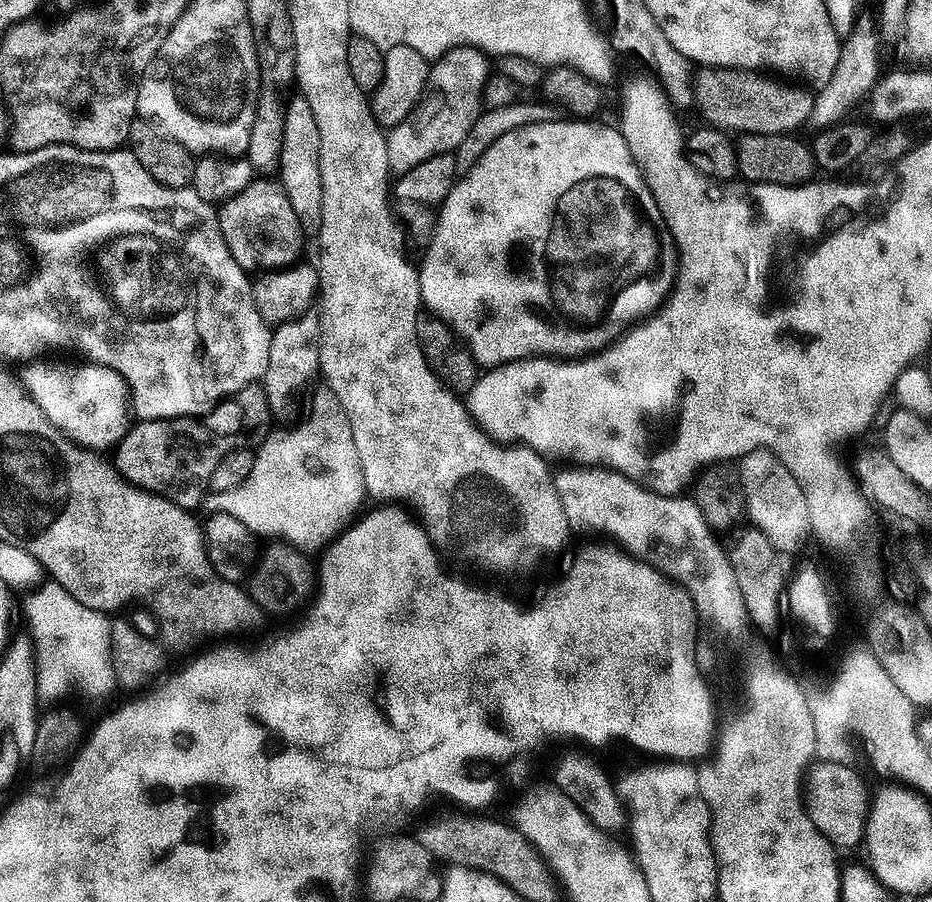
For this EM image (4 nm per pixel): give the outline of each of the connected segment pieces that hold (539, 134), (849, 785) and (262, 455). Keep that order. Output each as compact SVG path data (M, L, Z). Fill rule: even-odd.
M555 118L548 121L539 121L536 124L524 125L520 129L510 130L509 133L502 135L481 157L473 162L468 171L457 179L455 186L450 190L450 194L446 194L444 203L439 205L436 212L436 229L434 230L434 238L430 240L430 246L423 249L422 256L424 261L419 261L418 271L420 273L420 299L423 307L427 309L431 315L439 318L443 324L447 324L457 336L460 337L465 348L476 360L477 365L481 369L487 370L496 368L500 364L509 364L515 360L527 360L529 358L587 358L597 352L608 347L613 340L619 340L625 331L637 322L643 321L645 318L651 317L653 313L667 300L672 290L673 284L676 282L676 274L678 271L678 251L676 249L676 241L672 238L672 231L668 228L668 223L662 218L662 214L658 210L658 206L654 202L654 194L648 188L644 181L644 175L640 173L640 167L634 162L634 158L630 154L630 150L626 146L626 138L620 133L619 127L608 124L595 124L597 121L592 118L567 118L561 120Z
M825 760L816 762L807 769L802 784L802 799L808 817L814 826L837 849L852 848L864 839L864 827L868 821L870 791L856 772L848 769L847 763Z
M320 386L311 393L310 404L311 400L312 417L309 420L301 419L295 426L289 427L292 428L289 432L276 430L264 437L255 449L254 470L246 474L241 484L221 492L209 491L202 500L209 513L230 514L230 518L238 518L238 522L257 537L272 536L268 538L291 544L305 554L312 554L315 548L320 550L331 544L361 515L366 501L362 462L358 462L358 446L354 446L354 430L350 430L350 422L338 398L327 386Z

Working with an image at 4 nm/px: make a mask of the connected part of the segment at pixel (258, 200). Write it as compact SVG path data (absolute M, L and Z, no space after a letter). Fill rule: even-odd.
M253 179L246 190L219 205L218 215L226 246L230 254L234 254L234 262L238 262L245 272L256 274L261 270L291 268L301 259L306 234L298 222L298 214L294 214L294 206L290 206L290 198L286 198L275 179Z

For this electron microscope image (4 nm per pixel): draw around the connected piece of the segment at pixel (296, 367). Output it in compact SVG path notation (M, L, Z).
M305 314L298 317L298 319L296 320L291 320L290 322L286 322L285 324L275 325L272 337L270 338L270 362L266 362L266 374L264 375L264 379L262 381L264 385L264 392L266 395L268 395L268 401L270 402L270 410L272 411L273 417L275 417L277 421L280 421L280 420L292 420L288 422L299 421L302 416L302 413L300 413L300 403L302 403L303 400L305 403L306 397L309 395L310 389L313 387L313 385L317 383L317 381L315 382L315 380L318 380L319 376L320 376L320 318L319 318L319 315Z

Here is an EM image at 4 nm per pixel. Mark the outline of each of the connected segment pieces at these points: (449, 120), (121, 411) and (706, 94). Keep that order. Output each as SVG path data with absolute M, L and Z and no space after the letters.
M470 46L451 48L450 51L439 57L428 69L428 81L424 87L424 94L414 106L412 113L402 122L398 122L394 127L387 129L386 158L388 159L389 173L401 176L406 174L406 170L414 170L414 166L418 166L418 162L426 162L426 158L430 158L434 154L455 153L456 148L480 116L484 87L489 75L489 57L479 48L471 48Z
M28 364L22 385L28 397L63 436L93 450L115 449L130 427L128 384L104 364Z
M704 66L697 72L692 85L694 104L713 128L722 128L729 134L792 134L812 117L815 95L799 83L750 68Z

